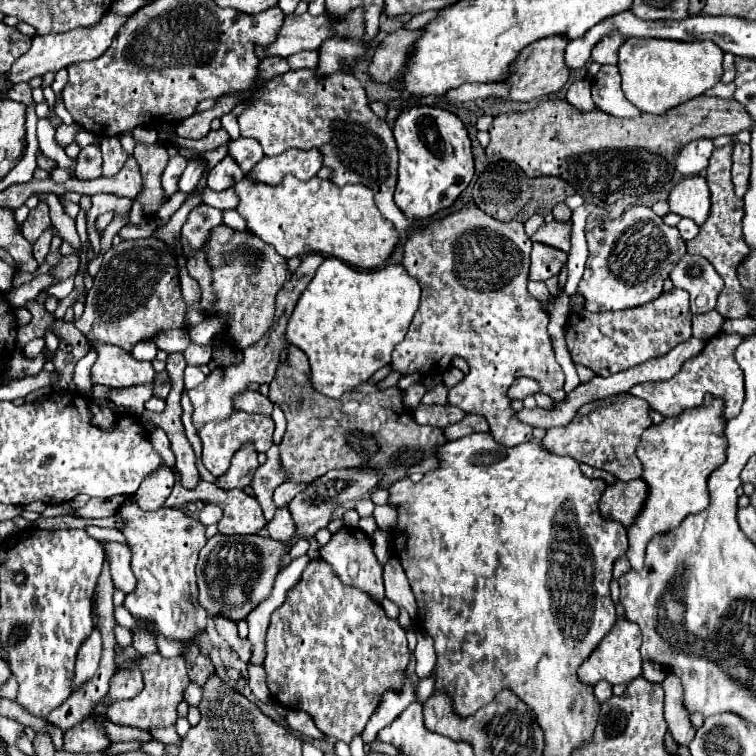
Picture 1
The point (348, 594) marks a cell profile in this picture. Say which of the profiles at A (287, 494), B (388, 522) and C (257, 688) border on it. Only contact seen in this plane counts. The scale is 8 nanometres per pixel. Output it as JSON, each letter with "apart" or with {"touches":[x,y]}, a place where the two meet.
{"A":"apart","B":"apart","C":{"touches":[267,683]}}

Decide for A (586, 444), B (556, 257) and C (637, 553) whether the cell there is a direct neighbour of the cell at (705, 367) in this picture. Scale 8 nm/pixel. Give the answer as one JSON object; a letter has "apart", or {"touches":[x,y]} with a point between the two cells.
{"A":{"touches":[640,399]},"B":"apart","C":{"touches":[700,406]}}

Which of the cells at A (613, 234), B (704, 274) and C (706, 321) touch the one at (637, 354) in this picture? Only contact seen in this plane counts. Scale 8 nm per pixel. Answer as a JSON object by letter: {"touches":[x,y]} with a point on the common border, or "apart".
{"A":{"touches":[621,309]},"B":{"touches":[688,296]},"C":{"touches":[691,328]}}

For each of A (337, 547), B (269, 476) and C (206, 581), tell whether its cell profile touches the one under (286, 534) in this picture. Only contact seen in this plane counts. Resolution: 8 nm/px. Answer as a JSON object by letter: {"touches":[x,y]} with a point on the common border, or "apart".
{"A":"apart","B":{"touches":[274,516]},"C":{"touches":[279,541]}}

